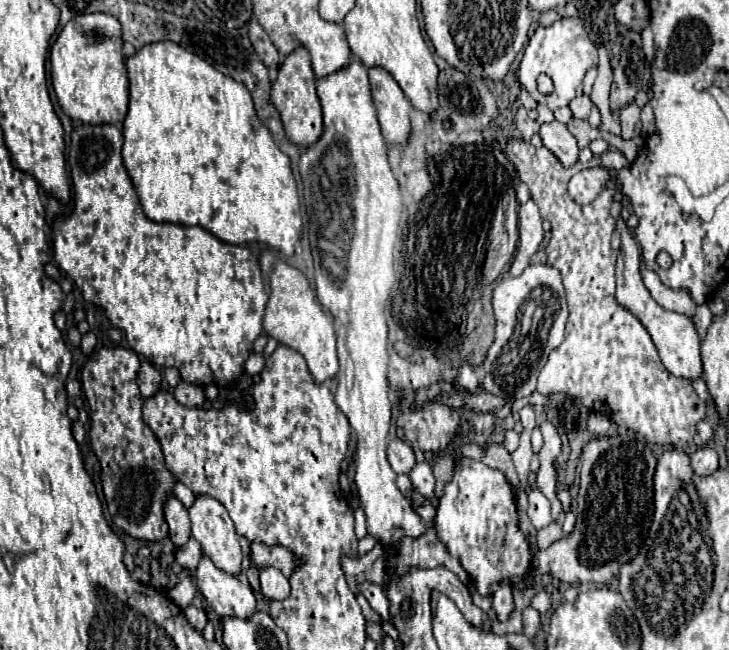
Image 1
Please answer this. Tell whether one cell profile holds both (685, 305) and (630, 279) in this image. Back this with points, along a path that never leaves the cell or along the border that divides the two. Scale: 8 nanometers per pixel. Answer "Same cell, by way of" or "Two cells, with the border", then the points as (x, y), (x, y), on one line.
Two cells, with the border (642, 265), (641, 276), (644, 285), (650, 291), (654, 301), (666, 309), (666, 311), (691, 316)

